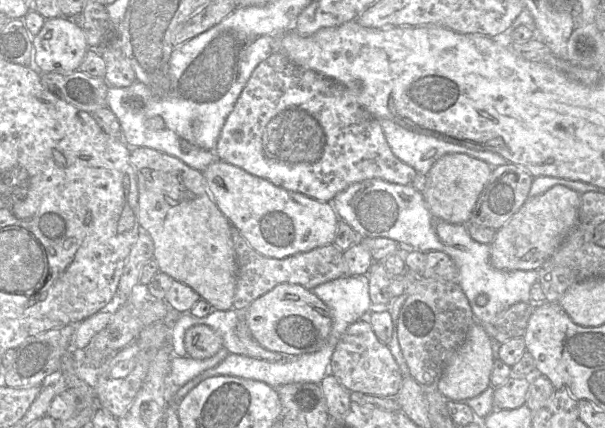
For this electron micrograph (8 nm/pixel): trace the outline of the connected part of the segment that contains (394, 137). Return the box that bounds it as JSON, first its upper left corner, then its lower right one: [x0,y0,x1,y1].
[379,119,511,175]

